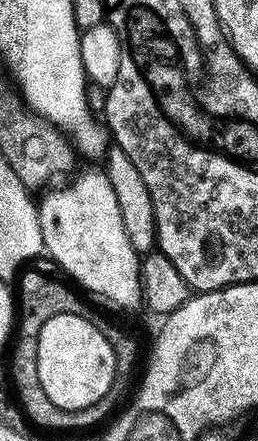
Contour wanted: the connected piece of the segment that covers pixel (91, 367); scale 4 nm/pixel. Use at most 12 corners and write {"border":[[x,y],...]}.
{"border":[[62,314],[34,344],[63,412],[105,403],[118,352],[87,316]]}

